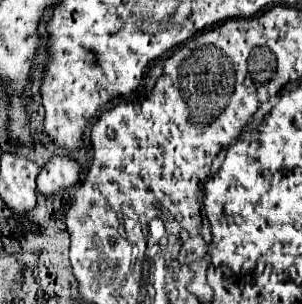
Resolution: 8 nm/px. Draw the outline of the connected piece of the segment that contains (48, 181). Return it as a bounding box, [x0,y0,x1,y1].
[37,155,81,195]

